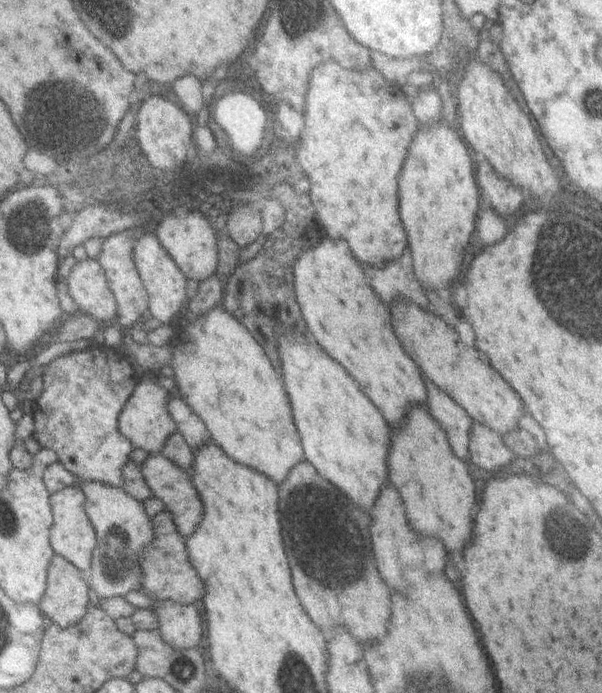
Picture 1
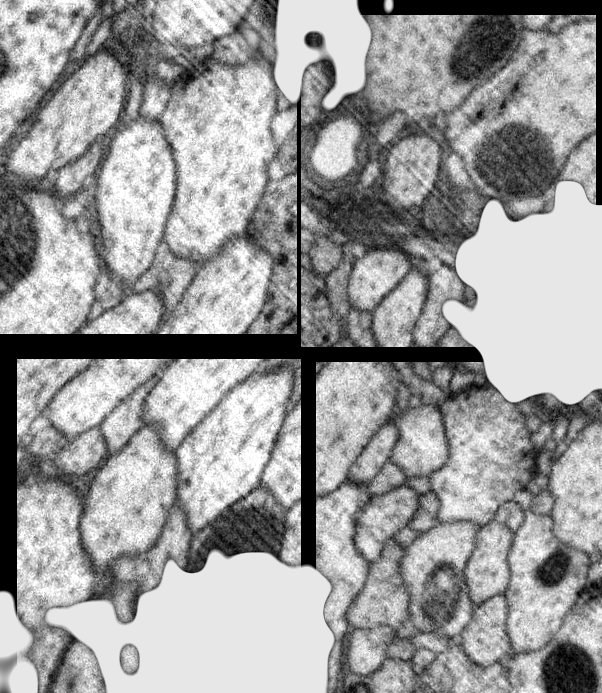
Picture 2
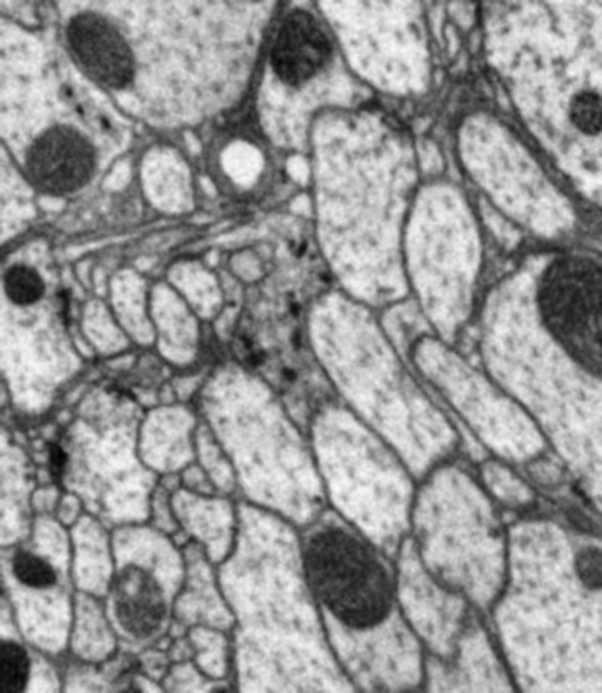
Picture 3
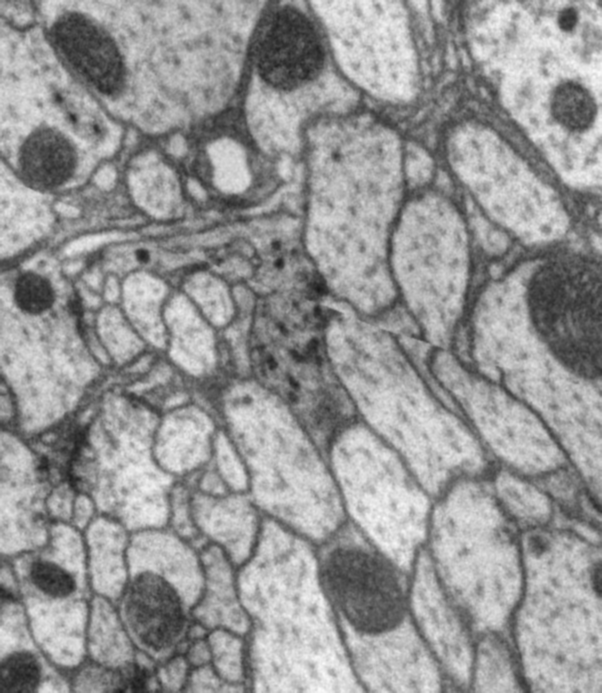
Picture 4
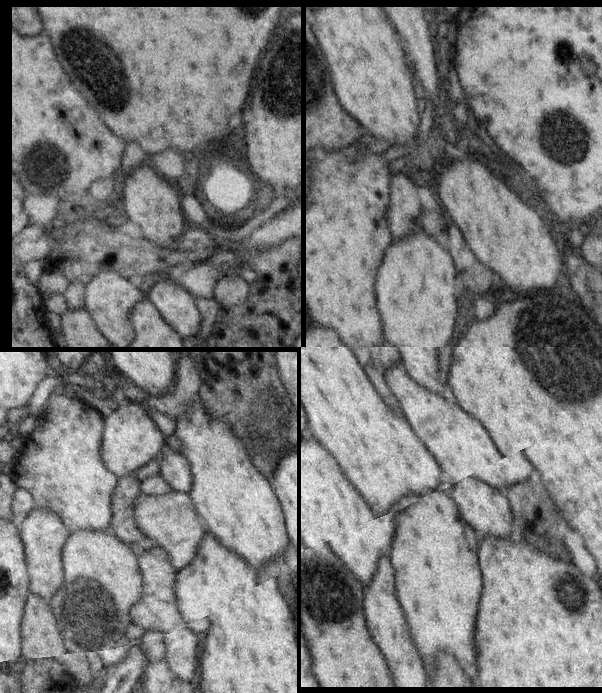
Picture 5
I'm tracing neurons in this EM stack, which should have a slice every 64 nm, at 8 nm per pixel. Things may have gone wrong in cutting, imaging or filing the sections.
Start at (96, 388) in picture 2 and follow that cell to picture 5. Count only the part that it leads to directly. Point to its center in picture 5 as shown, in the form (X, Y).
(467, 457)

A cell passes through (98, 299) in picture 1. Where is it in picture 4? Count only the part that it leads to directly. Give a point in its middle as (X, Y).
(124, 346)

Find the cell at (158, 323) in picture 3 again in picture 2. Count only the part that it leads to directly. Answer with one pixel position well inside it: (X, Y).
(393, 318)

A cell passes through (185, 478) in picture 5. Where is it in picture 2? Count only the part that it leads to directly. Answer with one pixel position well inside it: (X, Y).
(374, 456)

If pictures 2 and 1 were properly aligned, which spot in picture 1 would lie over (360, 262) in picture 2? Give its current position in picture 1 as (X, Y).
(207, 236)

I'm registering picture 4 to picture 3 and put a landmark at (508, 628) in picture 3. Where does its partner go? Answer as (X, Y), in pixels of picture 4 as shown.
(521, 632)

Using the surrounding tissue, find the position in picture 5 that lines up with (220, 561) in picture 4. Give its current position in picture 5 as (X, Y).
(155, 564)

